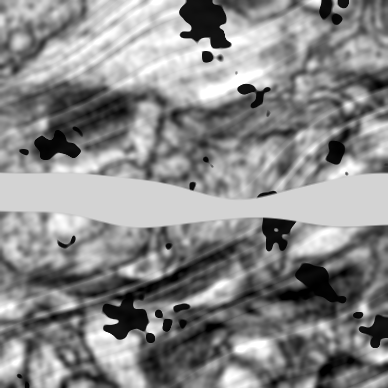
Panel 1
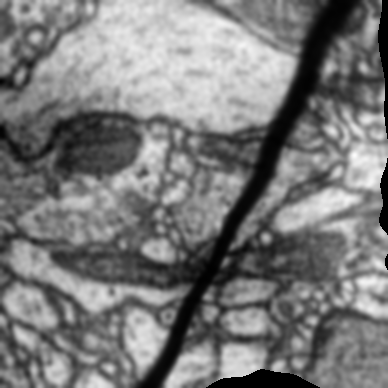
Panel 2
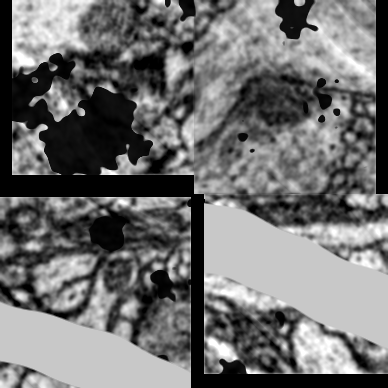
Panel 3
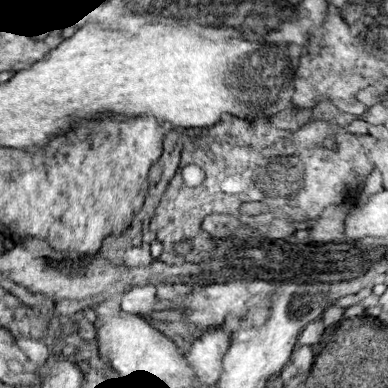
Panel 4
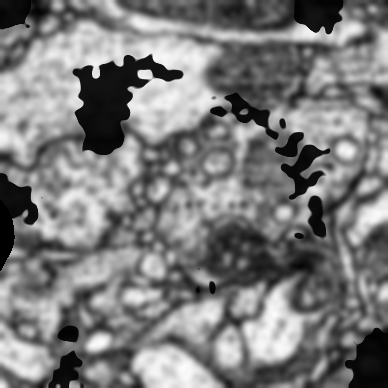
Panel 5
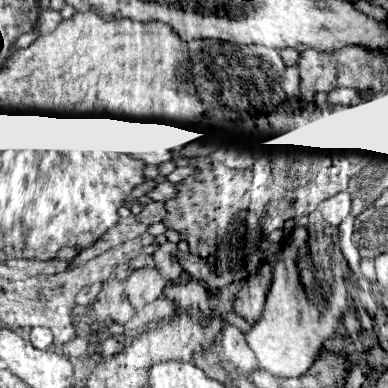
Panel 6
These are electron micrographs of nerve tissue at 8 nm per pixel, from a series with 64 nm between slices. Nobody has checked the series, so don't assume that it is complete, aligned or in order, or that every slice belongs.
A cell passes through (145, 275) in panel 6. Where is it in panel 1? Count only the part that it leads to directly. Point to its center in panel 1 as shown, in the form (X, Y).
(179, 342)

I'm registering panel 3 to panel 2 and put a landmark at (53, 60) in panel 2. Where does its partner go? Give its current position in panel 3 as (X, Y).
(235, 14)

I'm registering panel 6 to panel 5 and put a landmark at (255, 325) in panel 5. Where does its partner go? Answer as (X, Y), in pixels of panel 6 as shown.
(260, 336)

